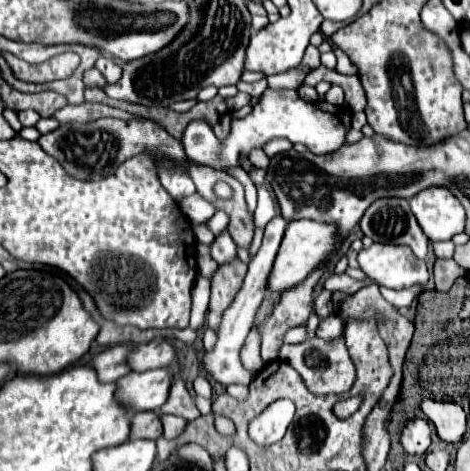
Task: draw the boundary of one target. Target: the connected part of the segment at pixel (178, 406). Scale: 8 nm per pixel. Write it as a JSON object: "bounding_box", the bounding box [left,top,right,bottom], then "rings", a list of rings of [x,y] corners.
{"bounding_box":[161,378,201,420],"rings":[[[177,378],[173,382],[173,388],[169,392],[169,400],[161,406],[161,412],[163,414],[175,414],[175,416],[181,416],[185,420],[195,420],[201,416],[181,378]]]}

